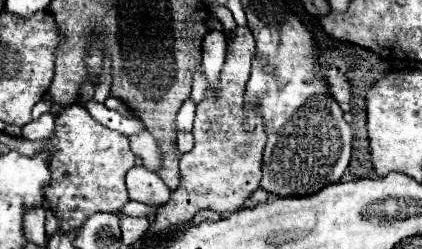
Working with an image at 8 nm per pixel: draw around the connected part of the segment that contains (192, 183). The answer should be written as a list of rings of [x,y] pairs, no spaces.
[[[236,27],[228,35],[228,55],[220,73],[220,87],[216,93],[206,91],[206,99],[196,107],[196,119],[192,135],[196,139],[194,149],[180,157],[180,187],[172,193],[170,203],[156,211],[156,223],[152,231],[166,231],[176,223],[188,223],[200,209],[212,209],[218,213],[238,211],[252,191],[260,183],[260,155],[264,149],[264,129],[258,115],[248,115],[250,129],[244,129],[244,87],[250,75],[250,63],[256,55],[256,43],[248,27]]]

